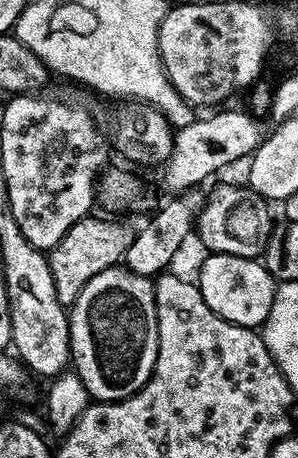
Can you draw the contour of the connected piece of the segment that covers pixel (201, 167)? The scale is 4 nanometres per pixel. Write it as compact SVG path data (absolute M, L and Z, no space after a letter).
M220 108L212 114L209 118L197 117L190 124L179 127L175 131L172 140L172 151L168 157L167 162L163 163L162 170L164 170L164 182L172 189L172 192L183 192L199 187L200 182L207 180L211 174L219 172L223 166L232 166L235 162L240 162L253 155L259 148L260 143L264 141L265 131L260 131L260 126L255 117L247 109L244 110L224 110L228 108Z

